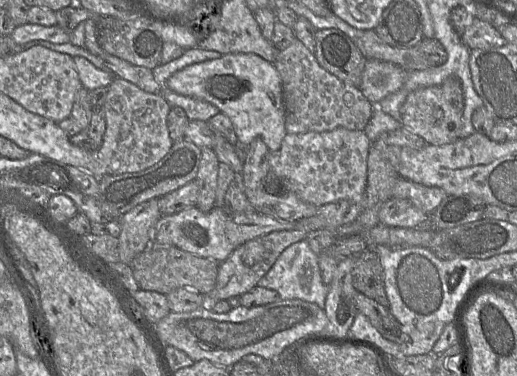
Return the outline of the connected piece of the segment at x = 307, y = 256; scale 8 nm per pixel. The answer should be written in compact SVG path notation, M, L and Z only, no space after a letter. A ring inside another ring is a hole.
M306 240L291 244L286 248L276 259L267 274L258 281L257 286L276 291L280 299L300 299L314 303L323 310L330 288L322 280L319 268L319 255L312 251Z

